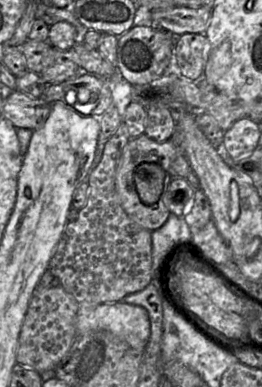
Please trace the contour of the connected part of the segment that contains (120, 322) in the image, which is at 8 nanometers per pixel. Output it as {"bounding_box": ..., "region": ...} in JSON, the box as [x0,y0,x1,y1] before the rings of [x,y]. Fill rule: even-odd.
{"bounding_box":[76,301,150,351],"region":[[[123,301],[101,304],[79,304],[76,320],[77,336],[105,330],[144,351],[150,337],[150,321],[145,308]]]}

